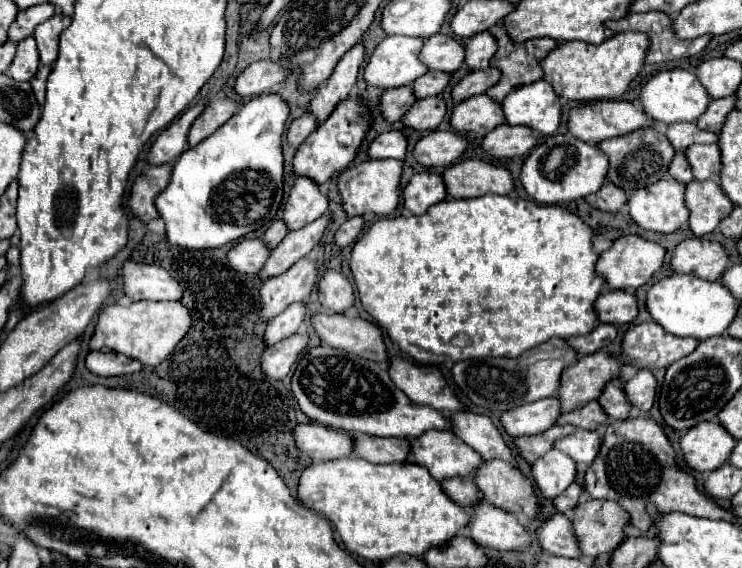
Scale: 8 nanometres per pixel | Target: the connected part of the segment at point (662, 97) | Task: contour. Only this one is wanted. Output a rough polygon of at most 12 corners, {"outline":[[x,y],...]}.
{"outline":[[664,70],[642,88],[660,124],[696,122],[710,96],[696,74]]}

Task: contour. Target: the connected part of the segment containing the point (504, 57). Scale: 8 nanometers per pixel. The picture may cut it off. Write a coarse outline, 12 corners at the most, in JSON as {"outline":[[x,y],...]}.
{"outline":[[506,28],[490,32],[498,52],[490,64],[502,78],[486,94],[502,102],[512,90],[544,76],[540,62],[552,38],[514,44]]}

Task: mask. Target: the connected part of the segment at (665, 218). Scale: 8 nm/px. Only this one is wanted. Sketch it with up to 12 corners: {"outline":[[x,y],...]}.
{"outline":[[662,178],[628,198],[638,226],[670,234],[688,222],[686,184]]}

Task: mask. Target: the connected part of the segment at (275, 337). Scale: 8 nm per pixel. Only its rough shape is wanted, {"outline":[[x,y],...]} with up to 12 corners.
{"outline":[[304,302],[288,306],[268,322],[266,346],[298,332],[306,318]]}

